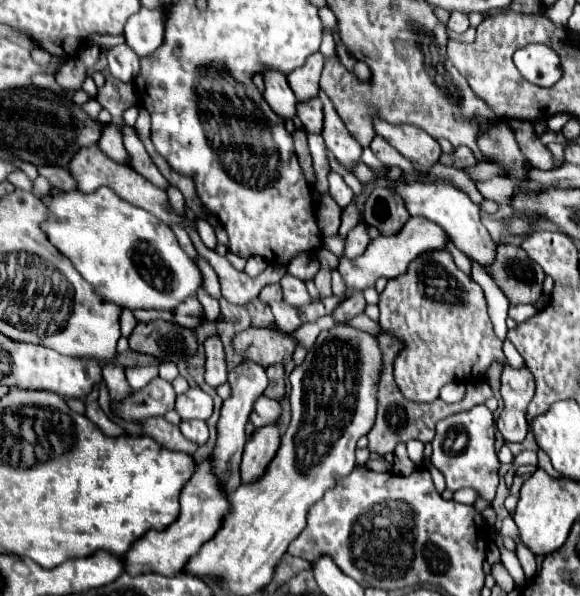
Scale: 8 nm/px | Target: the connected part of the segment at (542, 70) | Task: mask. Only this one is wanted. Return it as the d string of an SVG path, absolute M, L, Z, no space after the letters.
M532 44L532 50L531 47L518 49L518 53L514 53L514 63L528 81L540 87L552 87L562 77L560 59L546 45Z

